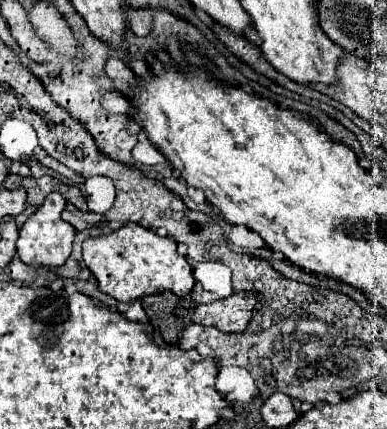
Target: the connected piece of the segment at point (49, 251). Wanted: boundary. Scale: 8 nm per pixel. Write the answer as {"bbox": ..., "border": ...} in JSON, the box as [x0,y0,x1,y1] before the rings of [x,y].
{"bbox":[17,193,75,267],"border":[[[49,193],[43,205],[25,221],[17,239],[17,253],[27,265],[43,265],[43,267],[59,267],[71,255],[71,245],[75,237],[75,229],[61,219],[61,211],[65,209],[65,199],[59,193]]]}

